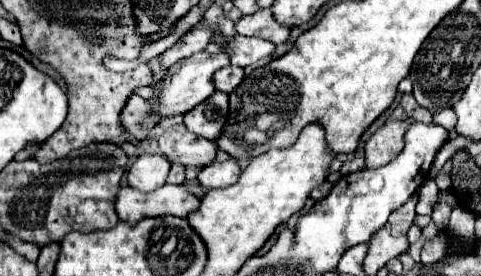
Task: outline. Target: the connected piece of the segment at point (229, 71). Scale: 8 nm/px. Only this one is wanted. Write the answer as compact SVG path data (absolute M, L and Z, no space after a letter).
M235 65L221 67L219 71L215 71L215 79L213 79L215 89L223 93L231 93L241 81L243 81L243 69Z

